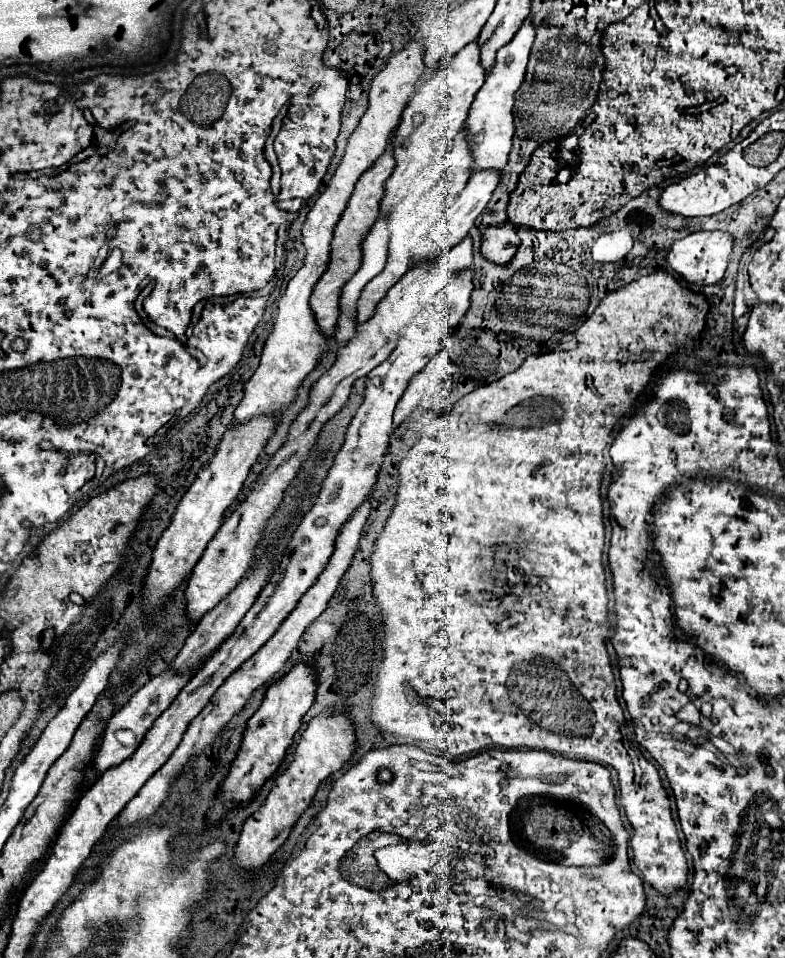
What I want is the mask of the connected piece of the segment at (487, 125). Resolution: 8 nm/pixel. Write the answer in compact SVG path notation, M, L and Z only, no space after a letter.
M526 19L516 33L516 37L498 51L496 67L486 75L486 83L476 93L476 99L470 107L470 115L466 119L466 141L472 151L474 165L470 167L472 173L478 171L502 171L508 163L508 153L512 147L514 137L514 117L512 117L512 105L514 105L514 93L522 85L522 79L526 75L528 55L530 47L534 43L534 25L530 19Z

